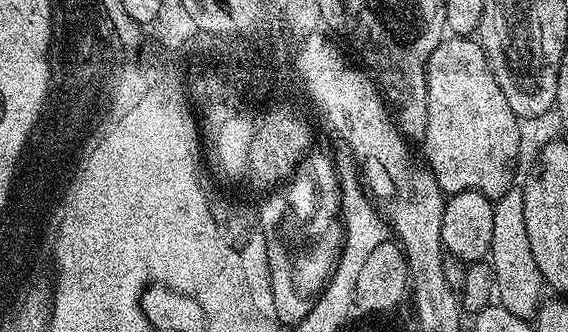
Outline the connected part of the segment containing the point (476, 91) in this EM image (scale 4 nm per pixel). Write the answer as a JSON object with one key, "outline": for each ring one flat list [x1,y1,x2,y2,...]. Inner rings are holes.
{"outline":[[447,37,433,49,427,62,427,104,429,121,425,125,425,137,421,141,422,158,431,168,437,185,444,196,450,197,462,191,476,191,486,199,496,201,516,182,515,162,520,162,518,129,520,118,509,109,497,77,485,57,483,47,475,37]]}

